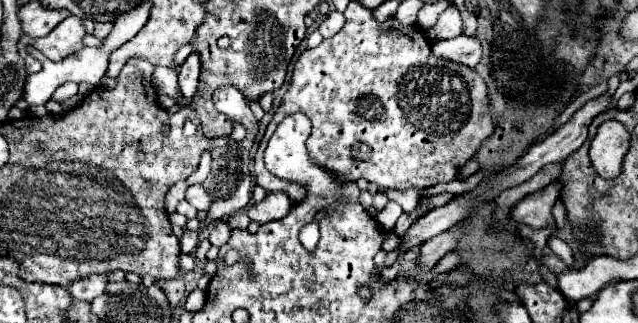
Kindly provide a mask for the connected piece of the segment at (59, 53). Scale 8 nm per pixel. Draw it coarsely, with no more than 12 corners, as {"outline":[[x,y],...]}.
{"outline":[[76,16],[62,20],[48,36],[18,42],[28,74],[42,64],[26,52],[40,50],[48,60],[60,62],[82,44],[84,26]]}

